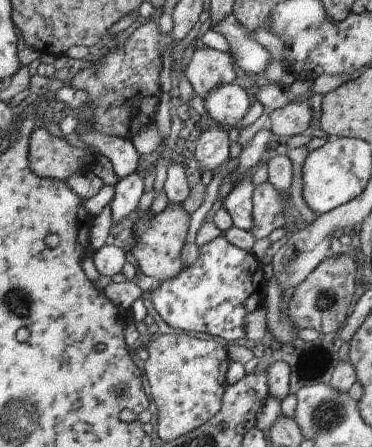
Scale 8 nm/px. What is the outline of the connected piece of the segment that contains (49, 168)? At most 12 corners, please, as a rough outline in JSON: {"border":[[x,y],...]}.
{"border":[[29,134],[28,166],[39,177],[63,182],[91,153],[49,136]]}

